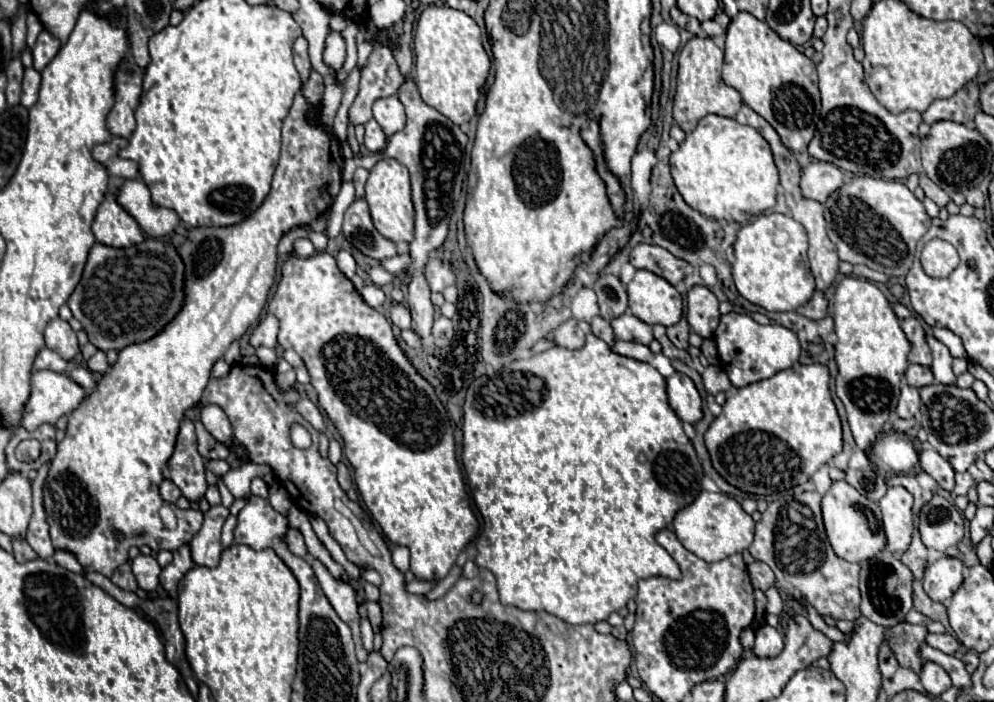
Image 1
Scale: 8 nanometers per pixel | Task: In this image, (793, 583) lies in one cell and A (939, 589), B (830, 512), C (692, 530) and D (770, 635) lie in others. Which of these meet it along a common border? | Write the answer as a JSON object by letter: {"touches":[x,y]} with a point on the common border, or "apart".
{"A":"apart","B":{"touches":[828,537]},"C":{"touches":[753,535]},"D":"apart"}

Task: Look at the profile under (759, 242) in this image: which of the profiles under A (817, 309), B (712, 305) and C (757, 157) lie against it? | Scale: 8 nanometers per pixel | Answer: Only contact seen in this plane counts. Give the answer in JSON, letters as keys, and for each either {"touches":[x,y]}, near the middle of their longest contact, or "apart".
{"A":{"touches":[807,302]},"B":"apart","C":{"touches":[756,215]}}

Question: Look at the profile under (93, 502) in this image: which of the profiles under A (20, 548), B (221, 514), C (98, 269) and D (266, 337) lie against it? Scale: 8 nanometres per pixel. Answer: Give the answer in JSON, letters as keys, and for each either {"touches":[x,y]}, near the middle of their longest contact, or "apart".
{"A":"apart","B":{"touches":[199,530]},"C":{"touches":[176,313]},"D":{"touches":[259,320]}}

